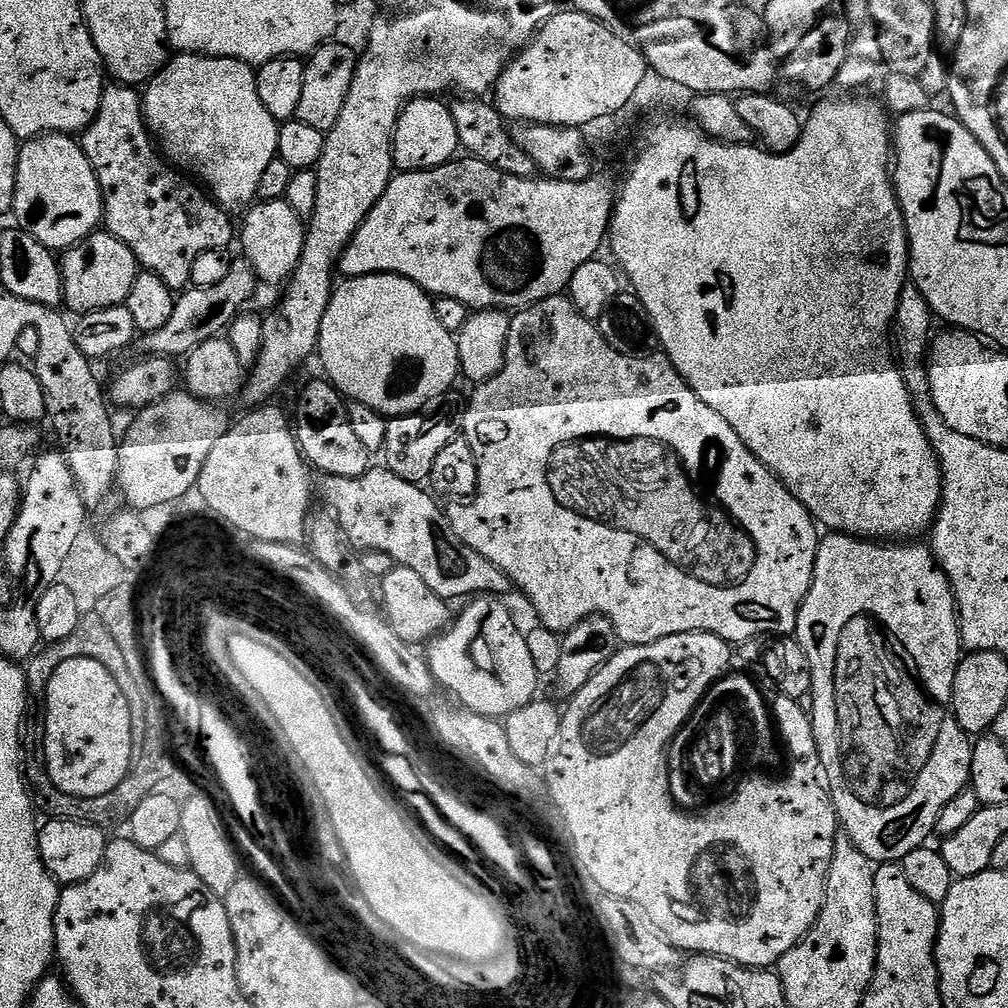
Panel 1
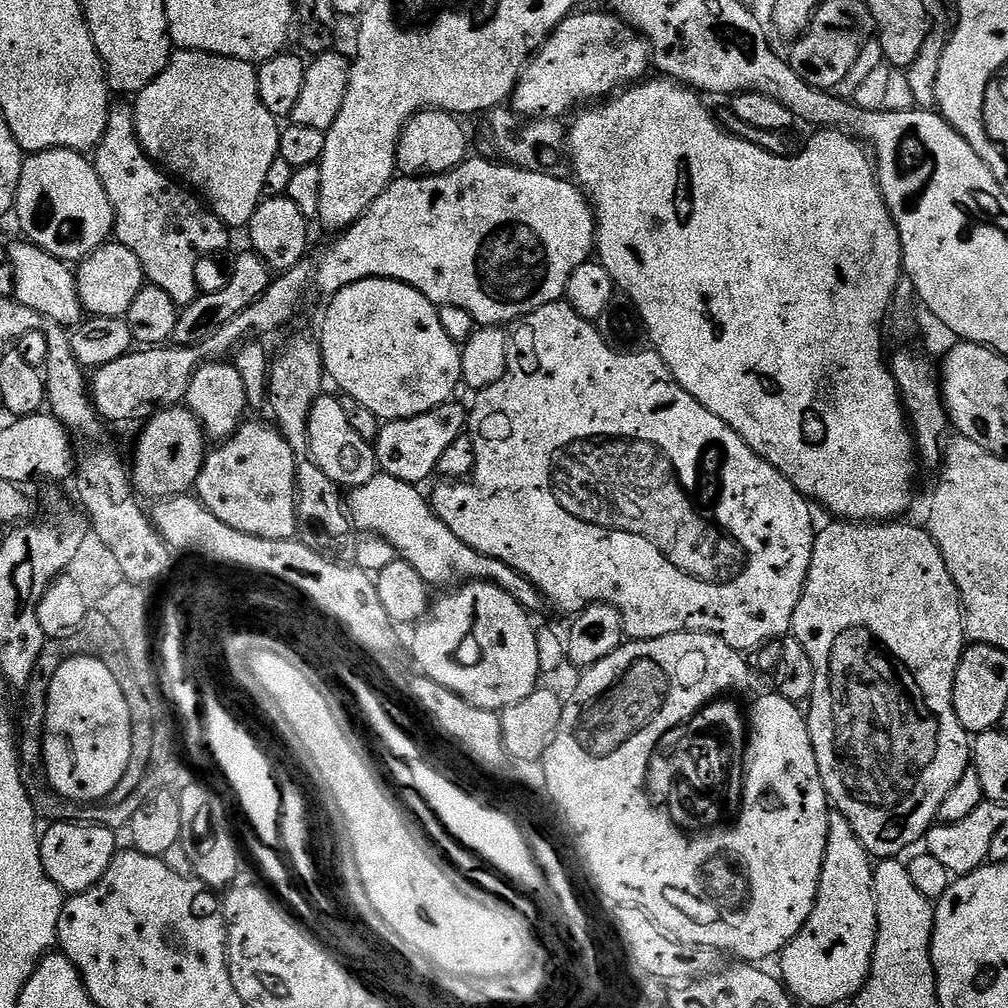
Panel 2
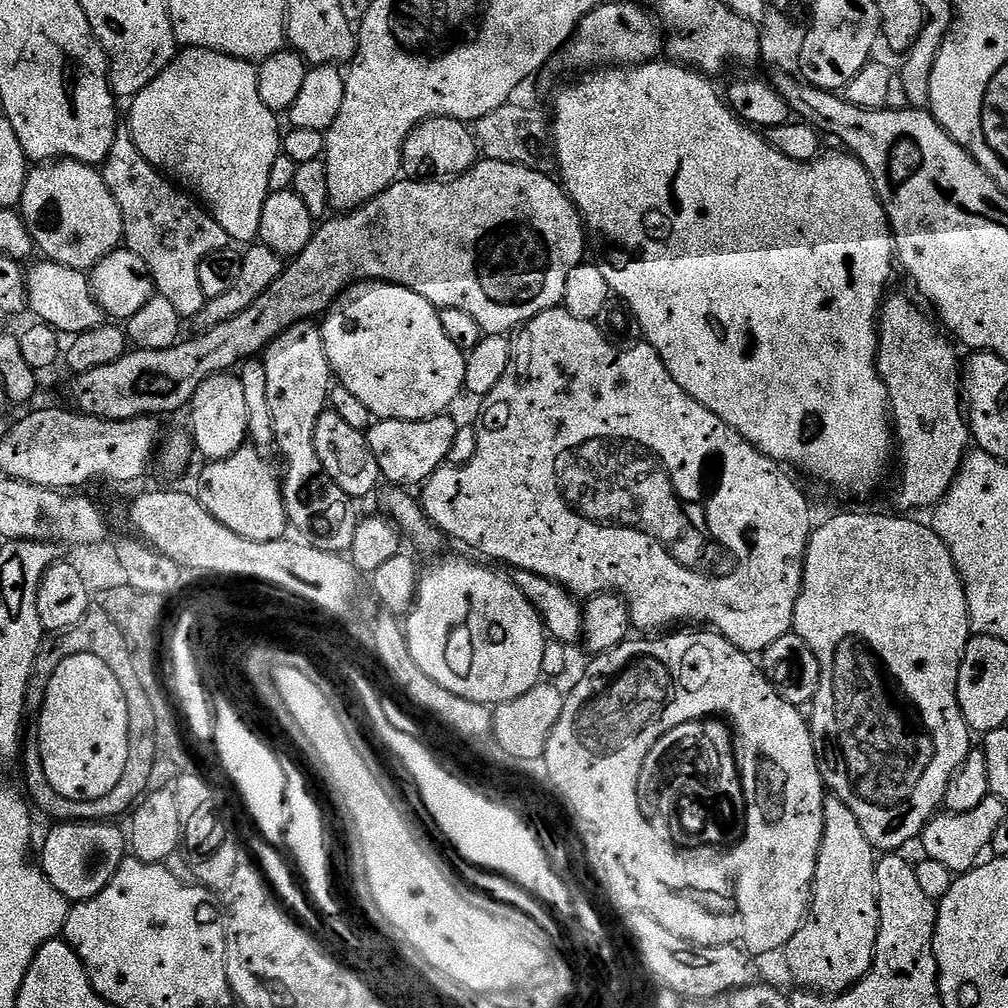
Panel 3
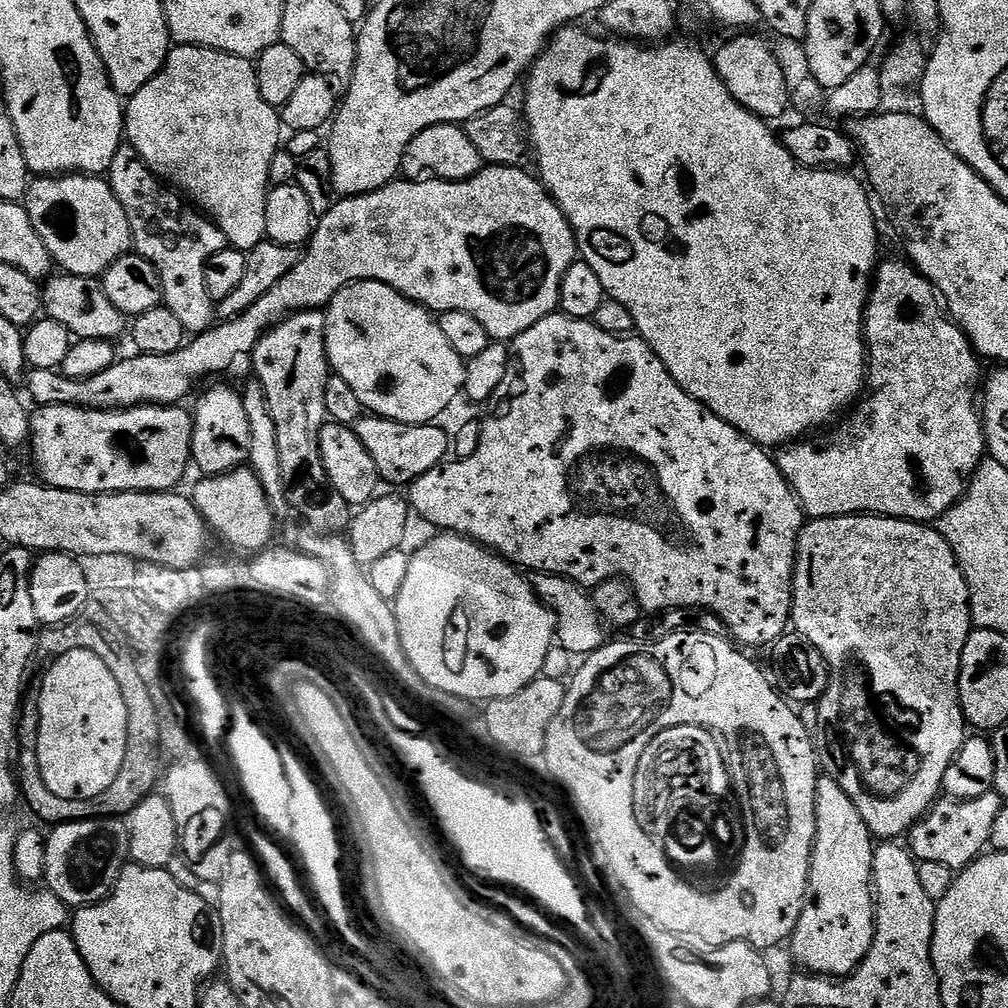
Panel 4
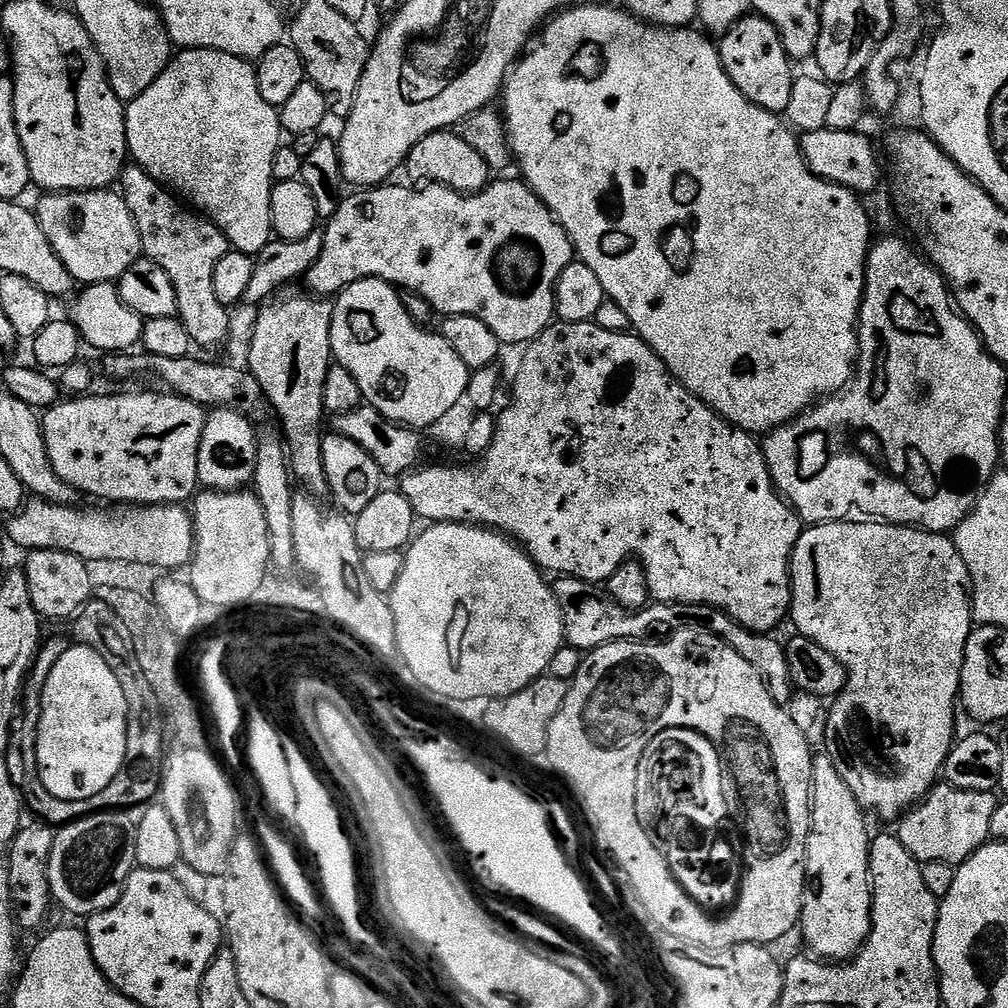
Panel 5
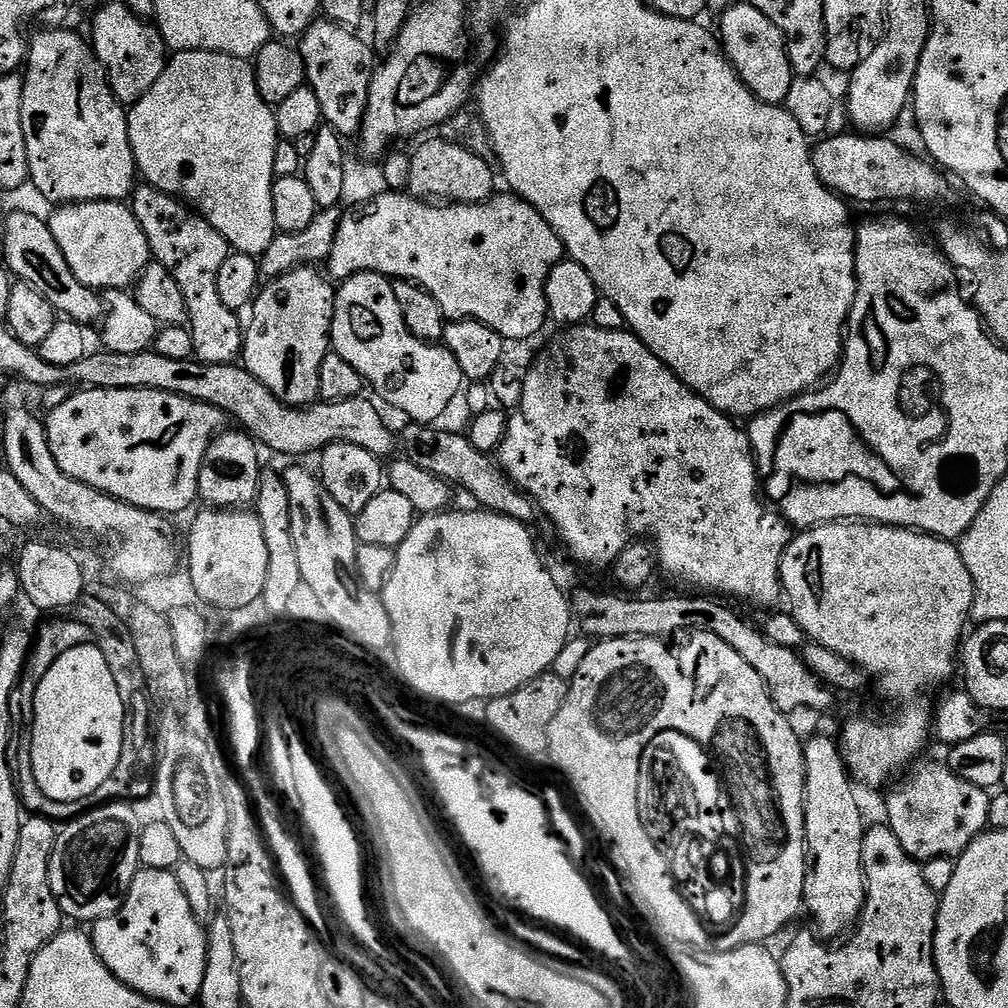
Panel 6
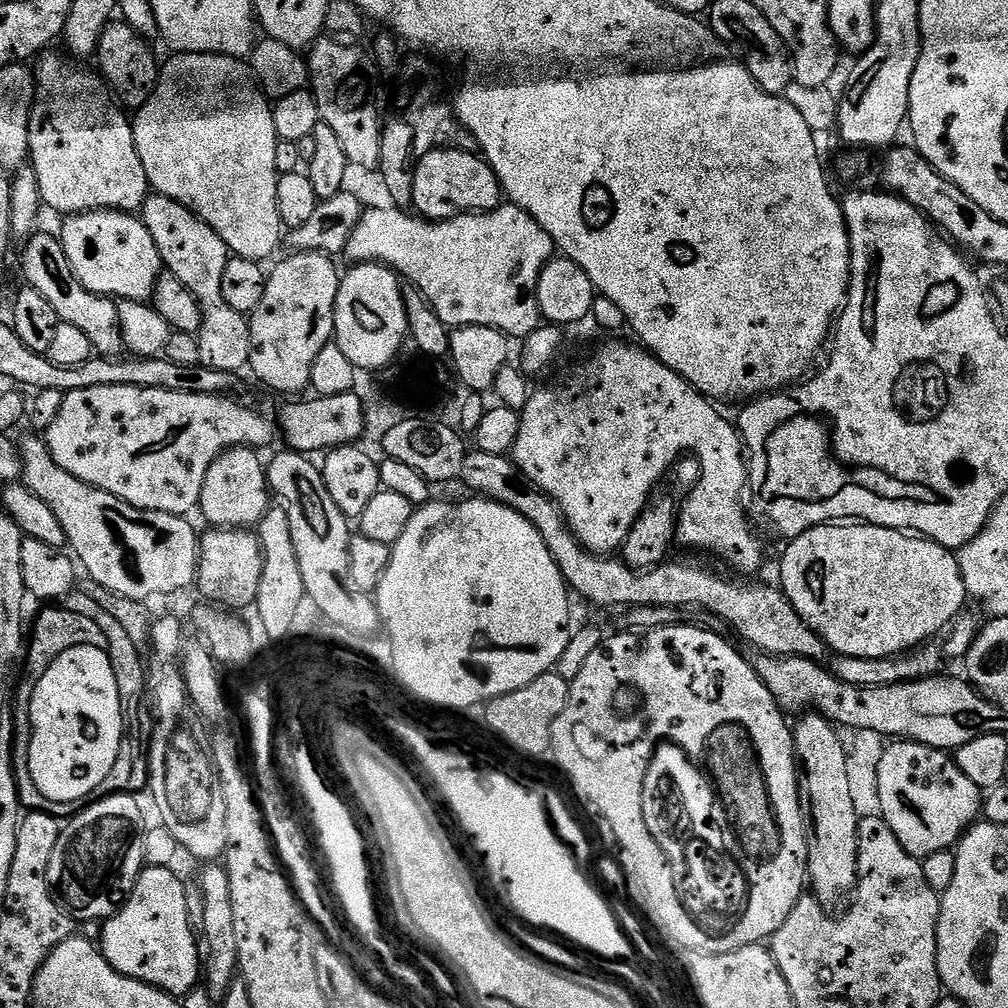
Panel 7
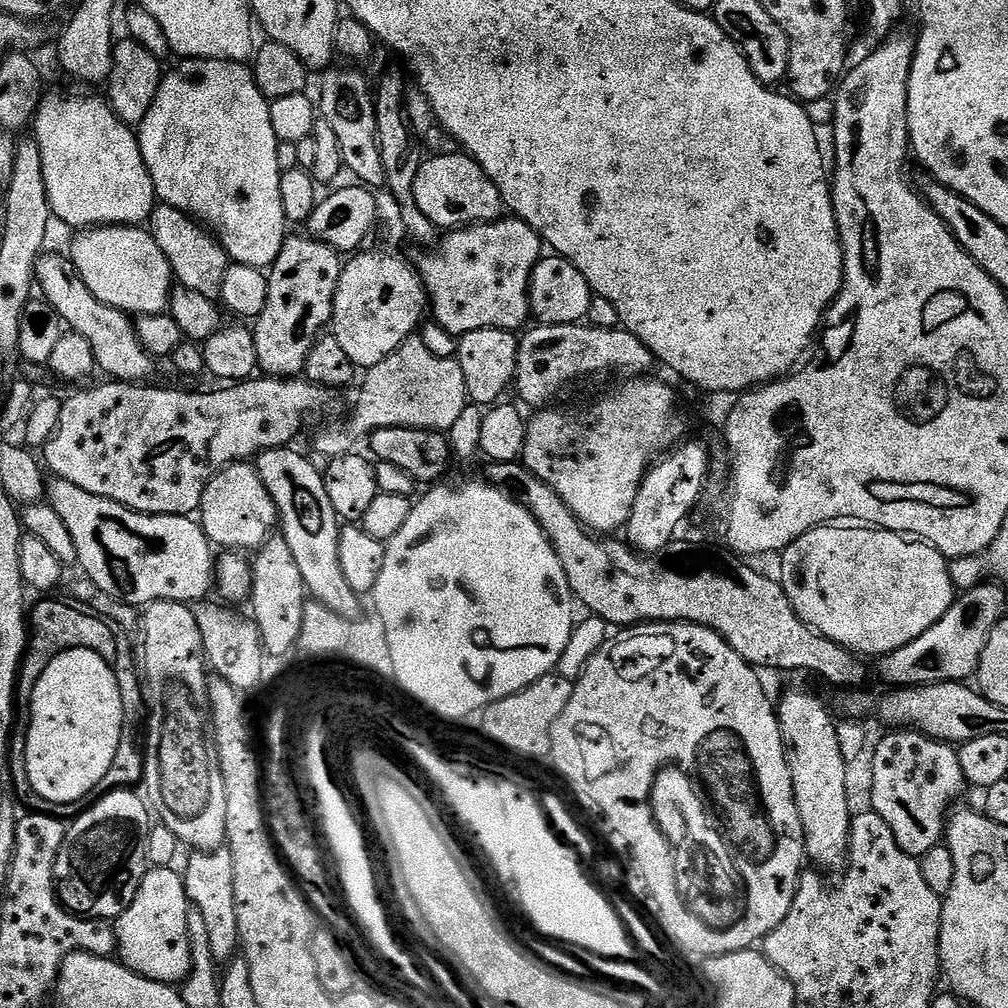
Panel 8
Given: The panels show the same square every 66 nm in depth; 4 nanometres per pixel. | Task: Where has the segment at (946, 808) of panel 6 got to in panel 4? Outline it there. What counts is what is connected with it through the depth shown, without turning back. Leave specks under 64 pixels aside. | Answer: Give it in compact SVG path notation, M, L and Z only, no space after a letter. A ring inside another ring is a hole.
M996 791L982 794L973 800L937 799L921 820L907 833L906 844L917 861L942 862L954 870L968 868L985 855L990 842L990 829L1006 801Z

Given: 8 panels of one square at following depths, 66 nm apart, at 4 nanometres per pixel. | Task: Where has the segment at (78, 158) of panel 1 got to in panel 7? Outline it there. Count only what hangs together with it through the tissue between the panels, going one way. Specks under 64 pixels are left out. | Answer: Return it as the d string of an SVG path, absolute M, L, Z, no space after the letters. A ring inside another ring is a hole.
M78 212L67 217L68 220L58 231L60 244L66 250L70 270L96 296L110 296L117 301L143 300L151 301L156 283L162 271L158 246L150 238L150 230L140 221L139 215L131 212Z

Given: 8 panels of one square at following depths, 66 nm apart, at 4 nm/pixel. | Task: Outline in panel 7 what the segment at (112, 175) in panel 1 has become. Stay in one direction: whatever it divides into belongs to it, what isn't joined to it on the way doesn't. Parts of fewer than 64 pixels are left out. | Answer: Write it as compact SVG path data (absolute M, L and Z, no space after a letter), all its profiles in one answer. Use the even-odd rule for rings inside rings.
M149 194L138 215L146 230L150 230L154 246L158 246L161 265L174 274L174 278L178 278L178 282L182 282L198 302L204 319L196 336L199 364L210 370L233 374L239 373L239 368L247 369L250 358L249 317L229 306L222 294L222 273L230 259L226 242L222 242L222 238L218 238L202 218L195 216L192 209L174 202L174 198Z

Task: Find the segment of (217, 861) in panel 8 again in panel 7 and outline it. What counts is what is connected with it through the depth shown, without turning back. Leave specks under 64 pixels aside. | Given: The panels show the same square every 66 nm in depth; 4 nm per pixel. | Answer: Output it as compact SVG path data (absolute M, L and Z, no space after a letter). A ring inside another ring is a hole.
M212 862L201 868L204 869L200 872L198 883L202 894L202 906L206 909L202 923L202 980L210 999L220 1002L230 990L233 980L237 979L240 967L238 933L234 927L234 902L230 902L230 878L227 867Z

